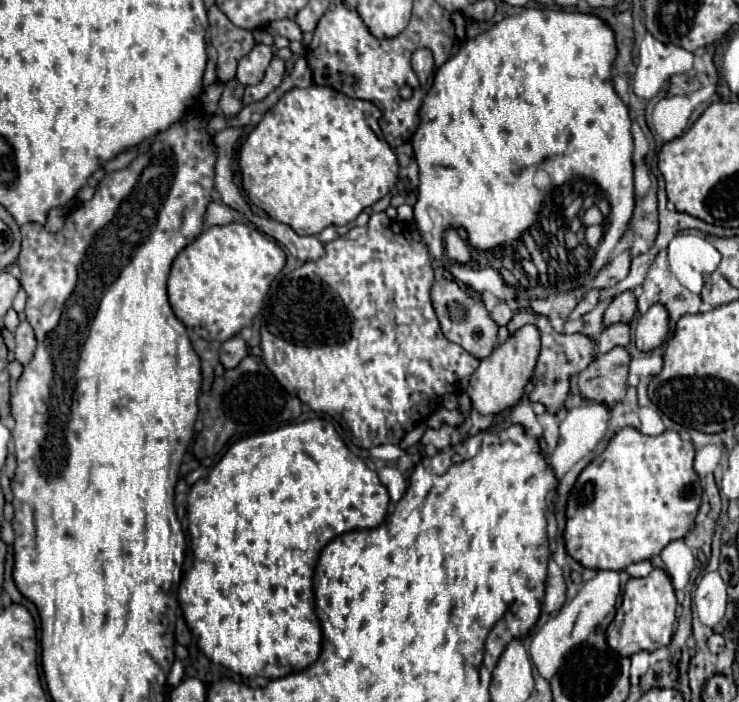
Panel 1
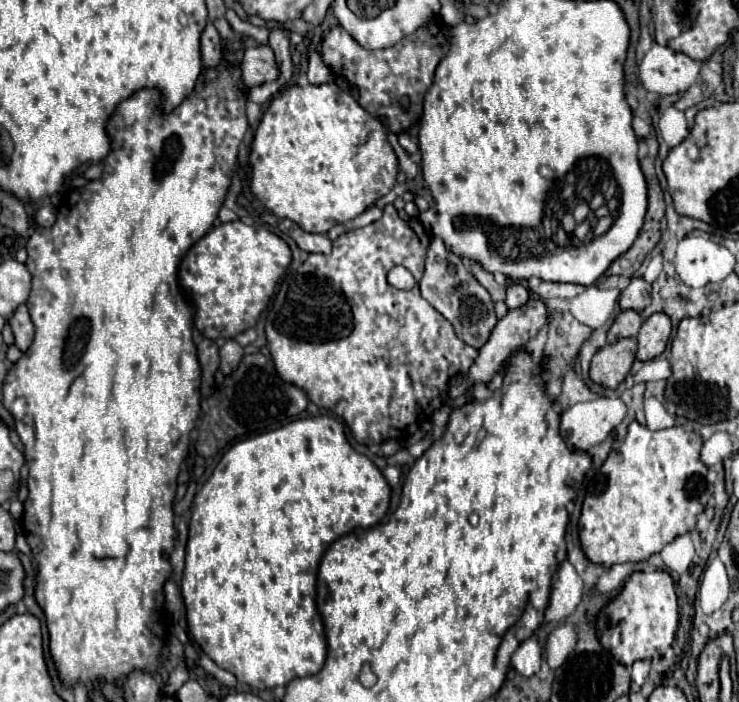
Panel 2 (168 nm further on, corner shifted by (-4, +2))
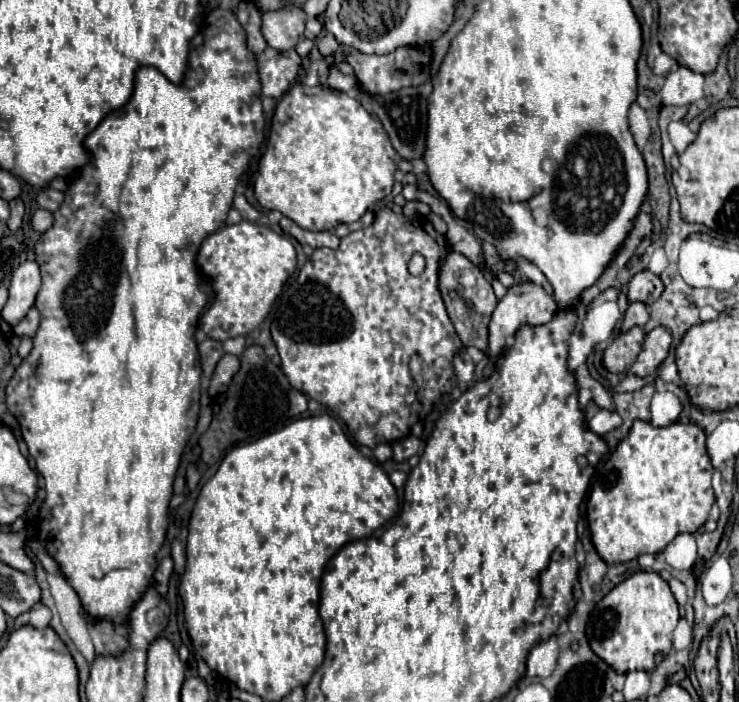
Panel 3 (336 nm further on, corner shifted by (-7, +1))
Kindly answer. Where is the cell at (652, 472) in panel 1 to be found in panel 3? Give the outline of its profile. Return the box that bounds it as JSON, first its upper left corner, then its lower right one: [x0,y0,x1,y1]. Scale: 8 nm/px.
[588,420,714,564]

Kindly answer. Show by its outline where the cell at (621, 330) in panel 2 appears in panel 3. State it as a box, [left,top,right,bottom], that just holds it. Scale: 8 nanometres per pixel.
[620,302,648,332]

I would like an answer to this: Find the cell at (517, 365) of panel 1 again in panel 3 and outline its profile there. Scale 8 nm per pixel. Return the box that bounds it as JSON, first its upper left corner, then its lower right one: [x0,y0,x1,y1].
[488,282,558,360]

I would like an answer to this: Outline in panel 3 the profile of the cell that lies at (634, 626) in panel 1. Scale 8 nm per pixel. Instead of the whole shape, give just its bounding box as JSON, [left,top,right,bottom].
[588,572,678,674]

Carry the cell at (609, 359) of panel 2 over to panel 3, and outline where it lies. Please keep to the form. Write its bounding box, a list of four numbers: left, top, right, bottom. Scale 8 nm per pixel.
[604,326,644,374]

